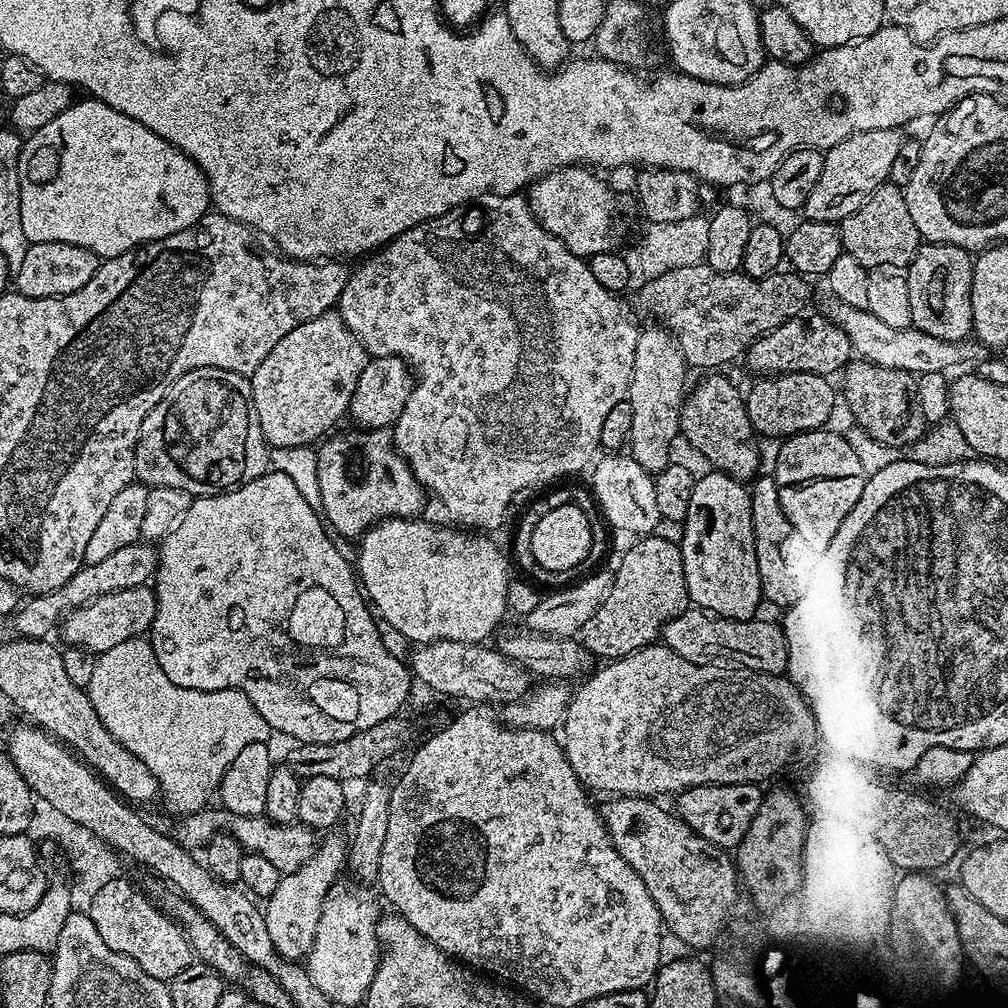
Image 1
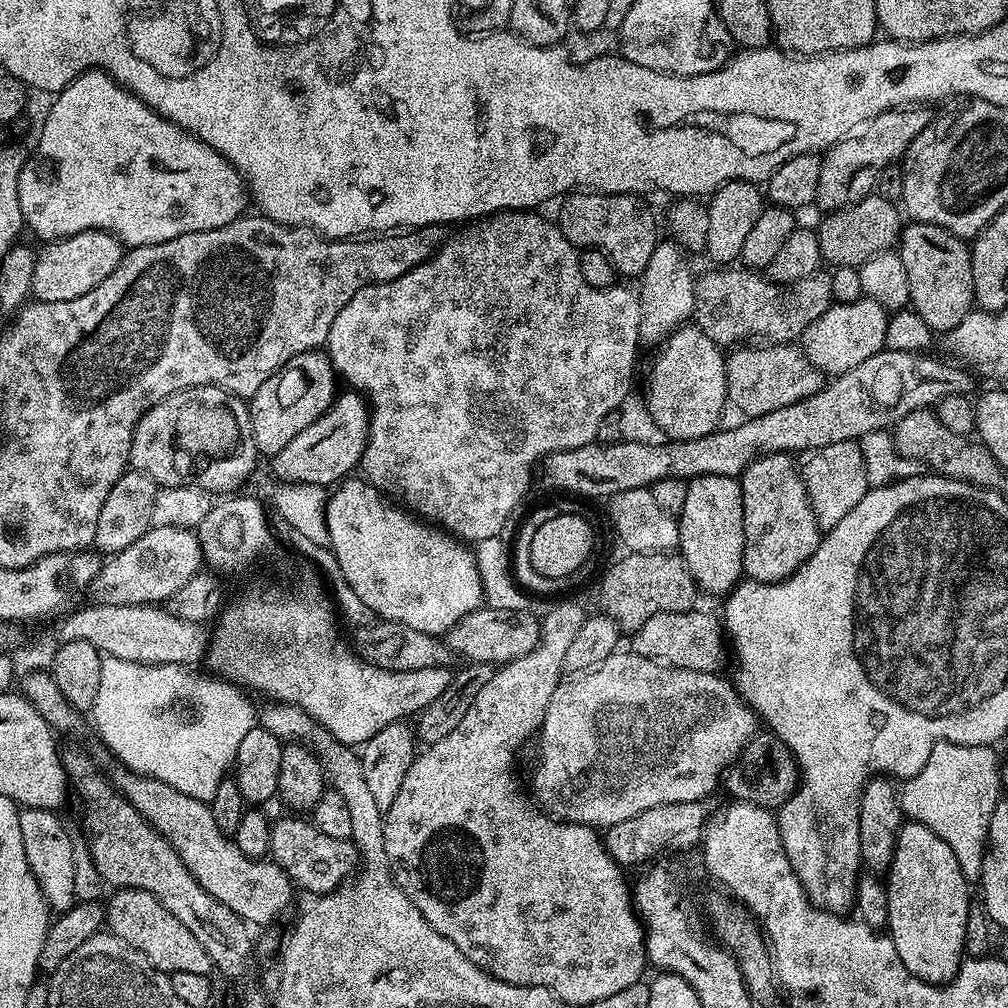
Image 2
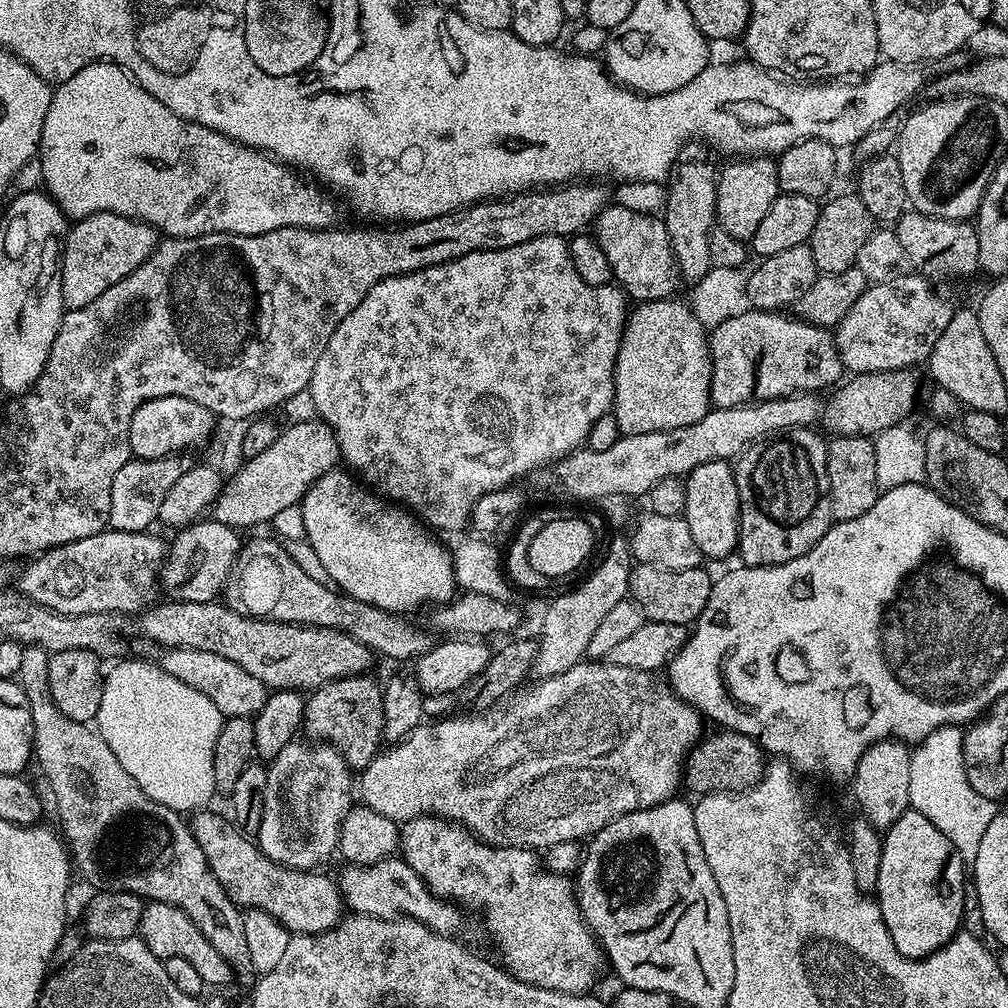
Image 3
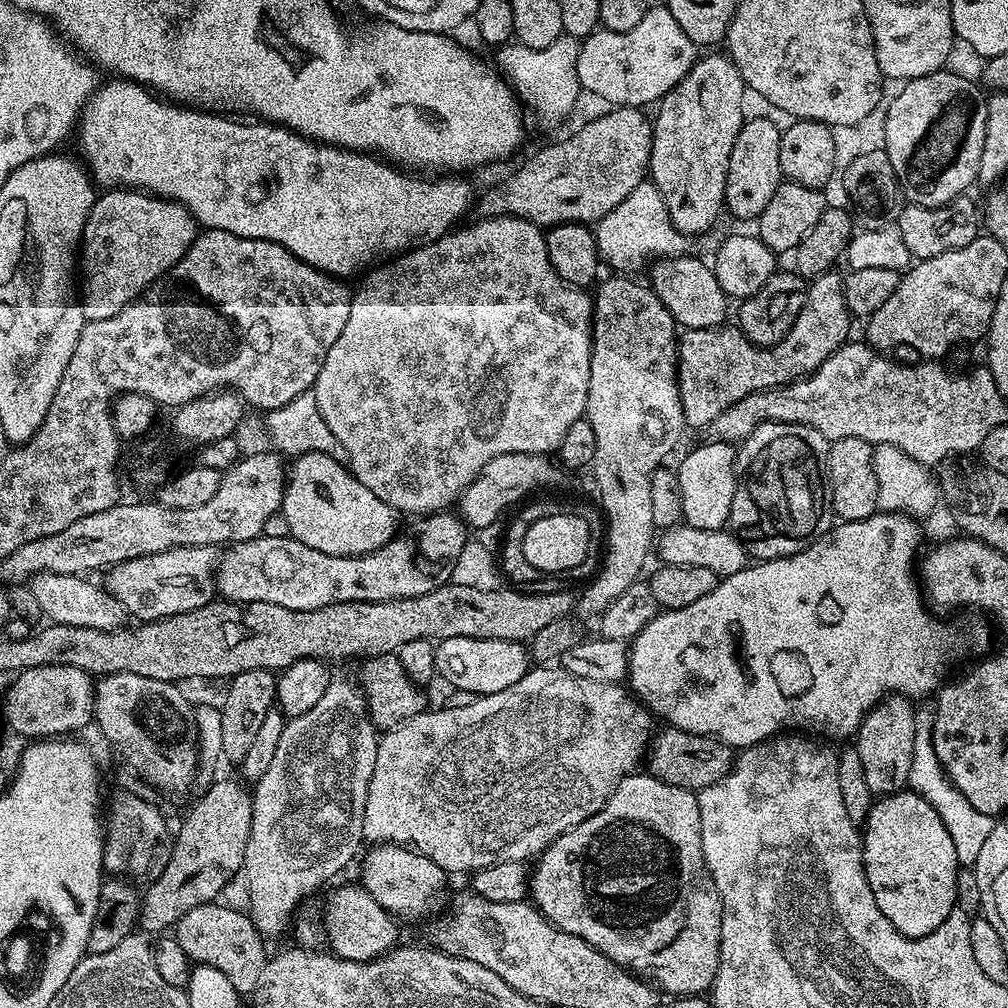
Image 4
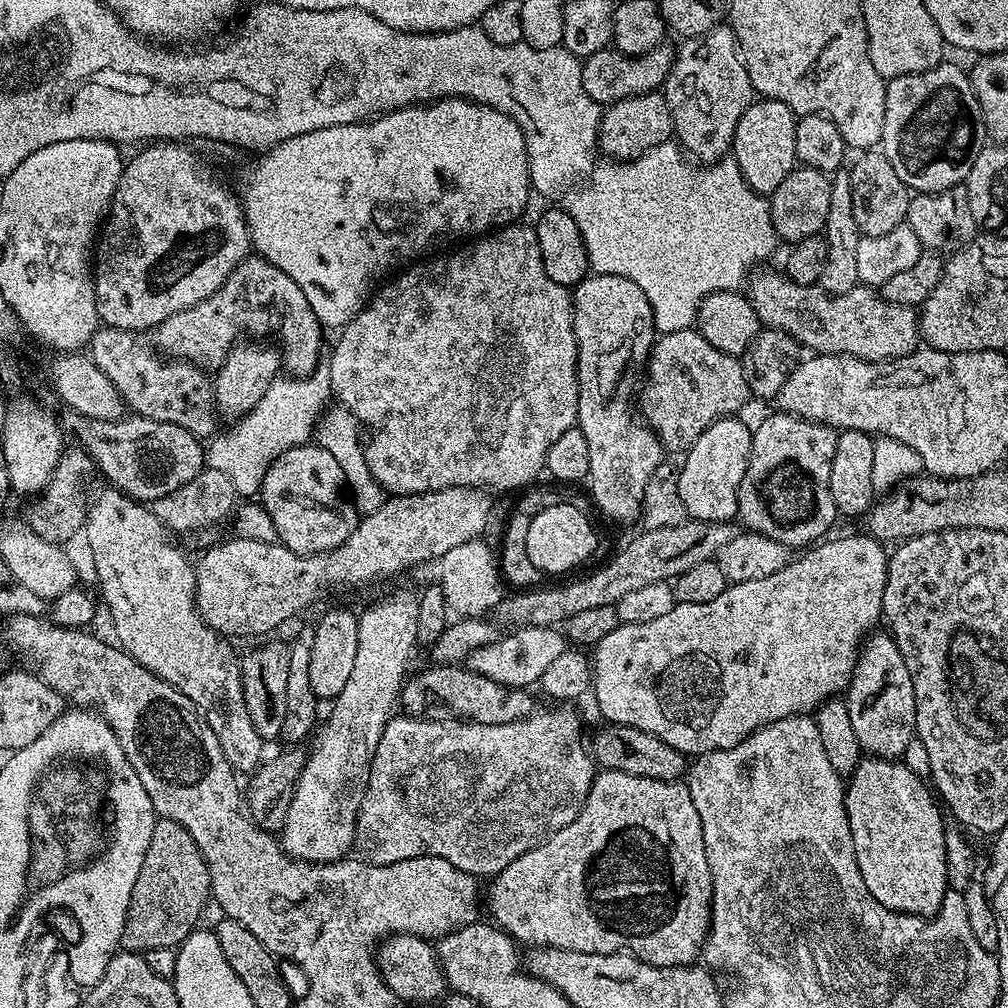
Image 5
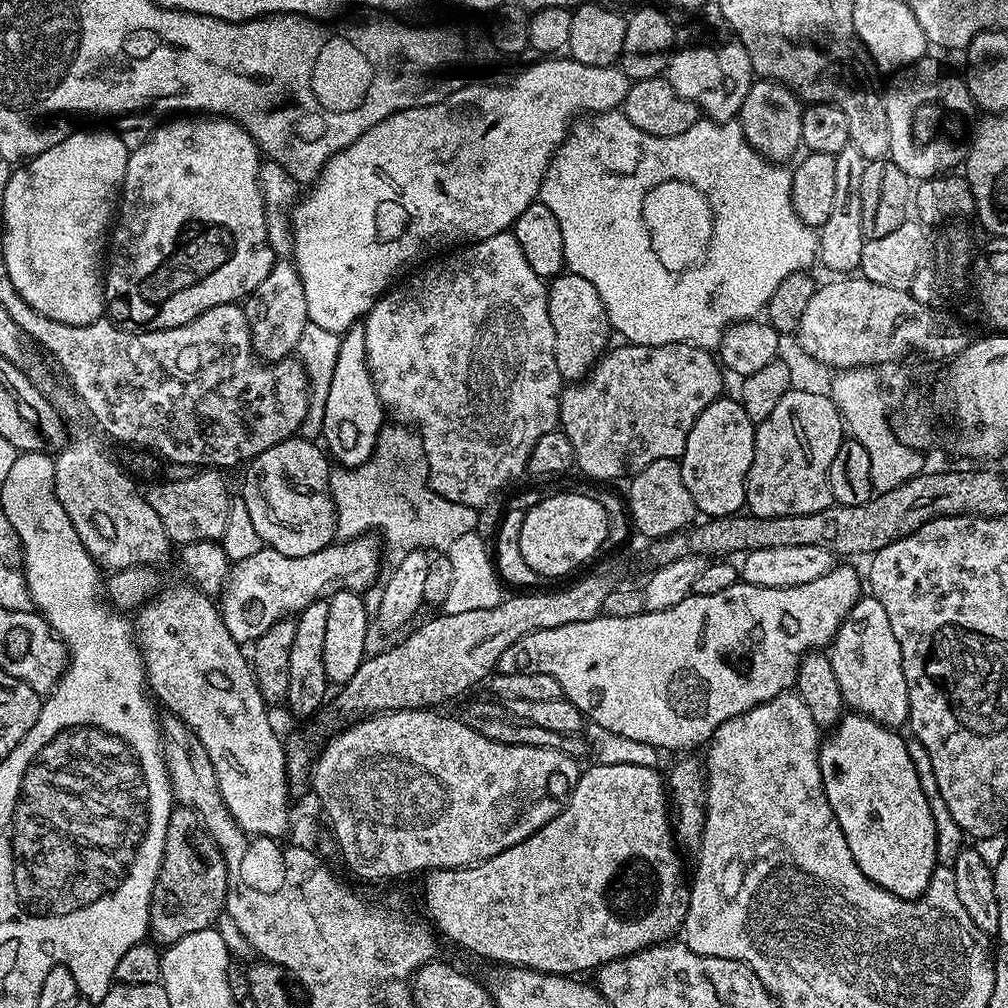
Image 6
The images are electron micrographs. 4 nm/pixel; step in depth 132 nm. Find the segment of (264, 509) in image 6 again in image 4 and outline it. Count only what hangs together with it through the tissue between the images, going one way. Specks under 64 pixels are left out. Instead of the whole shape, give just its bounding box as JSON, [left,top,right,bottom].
[280,453,398,556]

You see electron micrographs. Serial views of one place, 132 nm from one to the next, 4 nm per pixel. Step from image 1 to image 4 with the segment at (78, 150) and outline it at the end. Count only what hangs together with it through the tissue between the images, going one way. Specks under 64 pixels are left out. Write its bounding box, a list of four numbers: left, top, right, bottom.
[74,78,474,278]

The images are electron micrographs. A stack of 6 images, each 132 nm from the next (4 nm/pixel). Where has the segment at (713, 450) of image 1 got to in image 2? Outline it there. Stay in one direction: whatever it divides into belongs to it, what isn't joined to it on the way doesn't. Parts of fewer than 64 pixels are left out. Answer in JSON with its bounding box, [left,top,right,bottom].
[644,322,728,440]

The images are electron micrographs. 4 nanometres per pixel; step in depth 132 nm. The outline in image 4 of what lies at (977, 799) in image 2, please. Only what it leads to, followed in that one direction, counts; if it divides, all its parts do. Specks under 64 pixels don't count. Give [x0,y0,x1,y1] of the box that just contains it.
[908,709,996,866]

